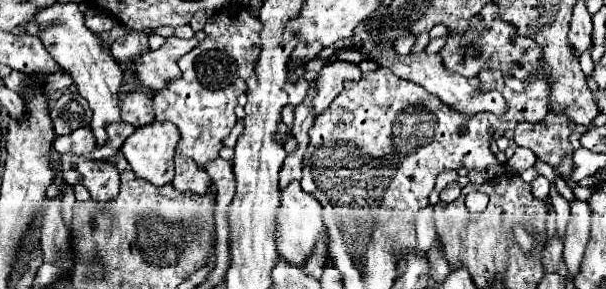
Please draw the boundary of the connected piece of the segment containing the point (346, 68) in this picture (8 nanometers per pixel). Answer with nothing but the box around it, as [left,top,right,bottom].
[311,62,361,116]

